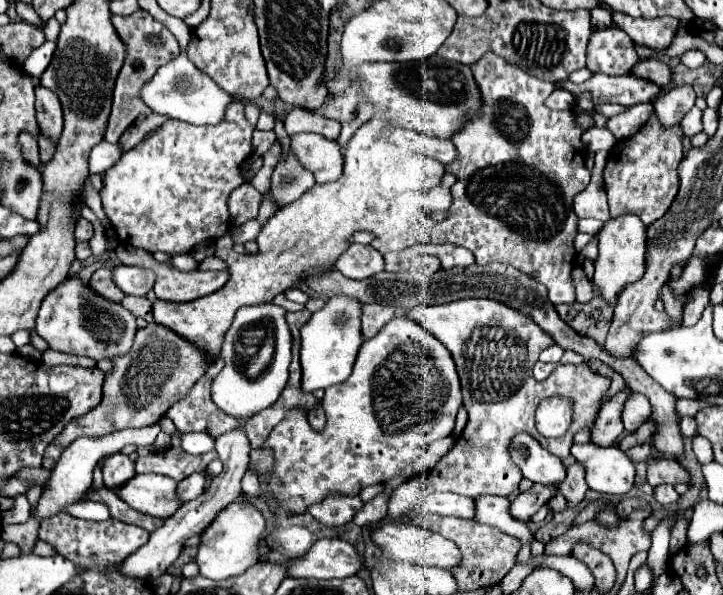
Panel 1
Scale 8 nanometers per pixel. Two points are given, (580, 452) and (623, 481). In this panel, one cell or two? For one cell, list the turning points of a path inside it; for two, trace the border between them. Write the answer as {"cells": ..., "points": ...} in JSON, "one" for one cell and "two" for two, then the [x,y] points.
{"cells":"one","points":[[604,464]]}

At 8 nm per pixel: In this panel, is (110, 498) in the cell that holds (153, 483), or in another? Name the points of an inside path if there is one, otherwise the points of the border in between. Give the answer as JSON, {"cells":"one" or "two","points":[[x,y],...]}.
{"cells":"two","points":[[112,489],[112,492],[115,492],[130,508],[142,514],[164,519]]}

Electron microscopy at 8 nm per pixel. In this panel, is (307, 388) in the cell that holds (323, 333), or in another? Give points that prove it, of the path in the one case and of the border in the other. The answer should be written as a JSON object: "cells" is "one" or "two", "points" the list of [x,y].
{"cells":"one","points":[[319,361]]}

